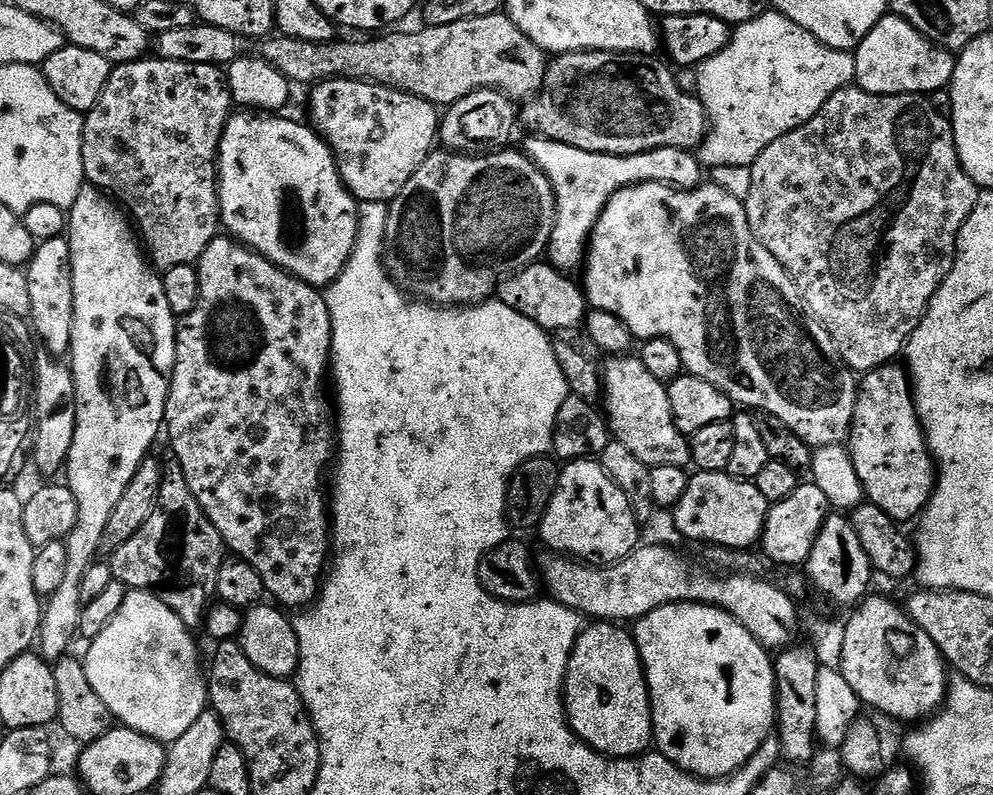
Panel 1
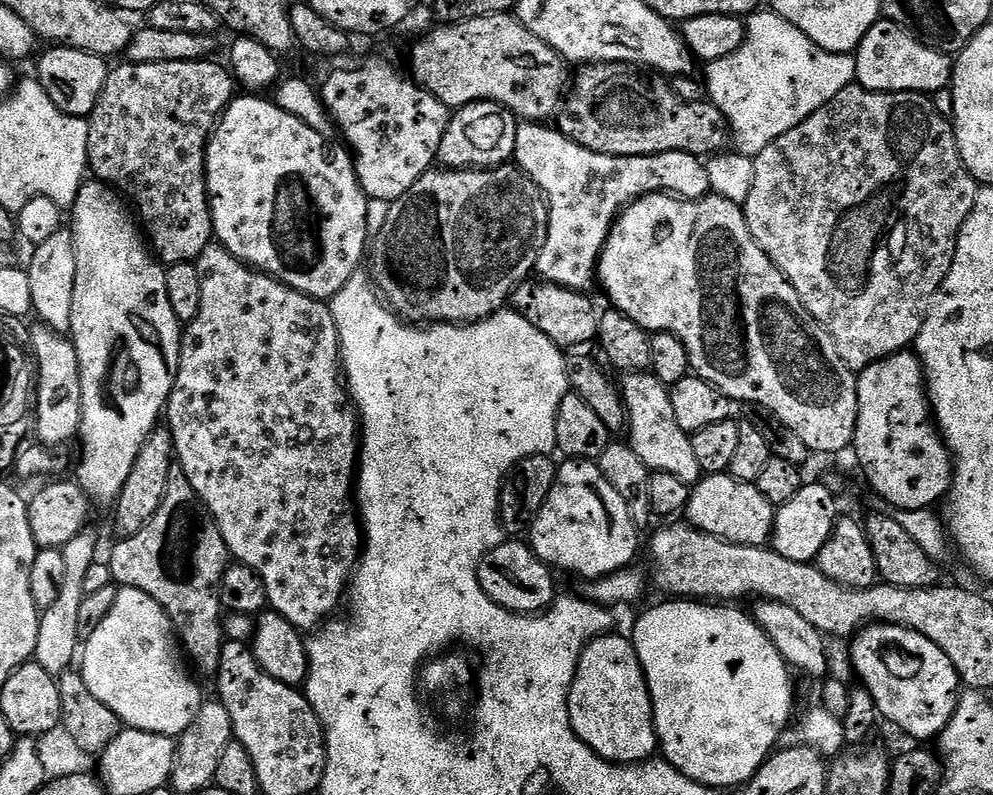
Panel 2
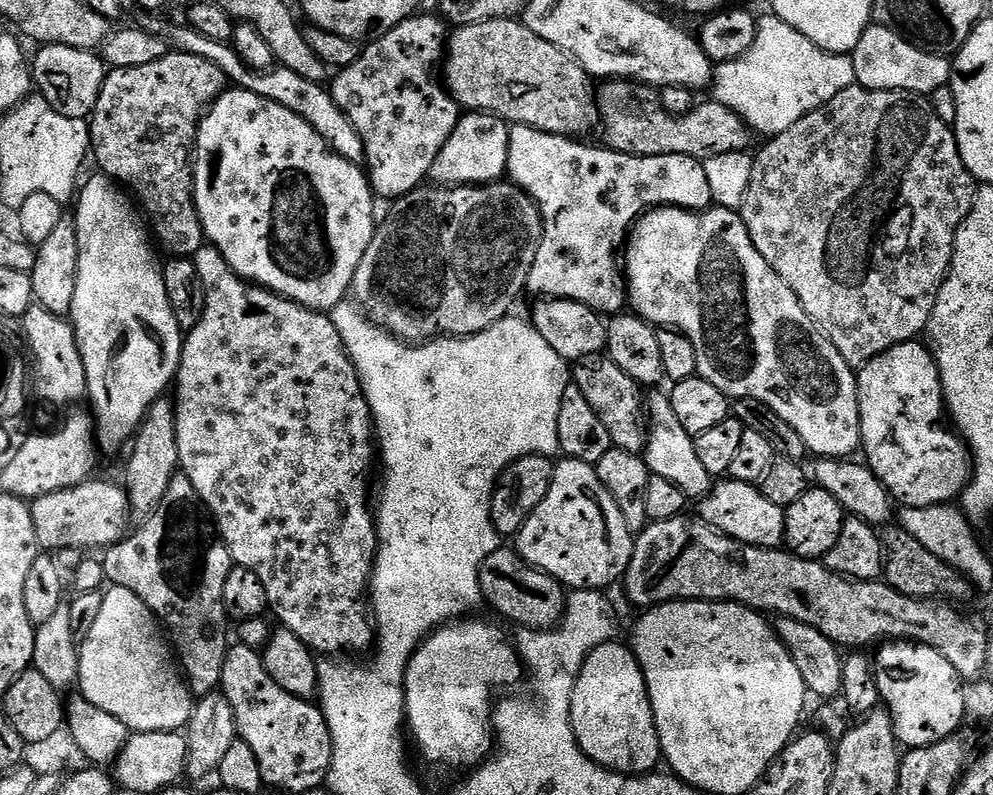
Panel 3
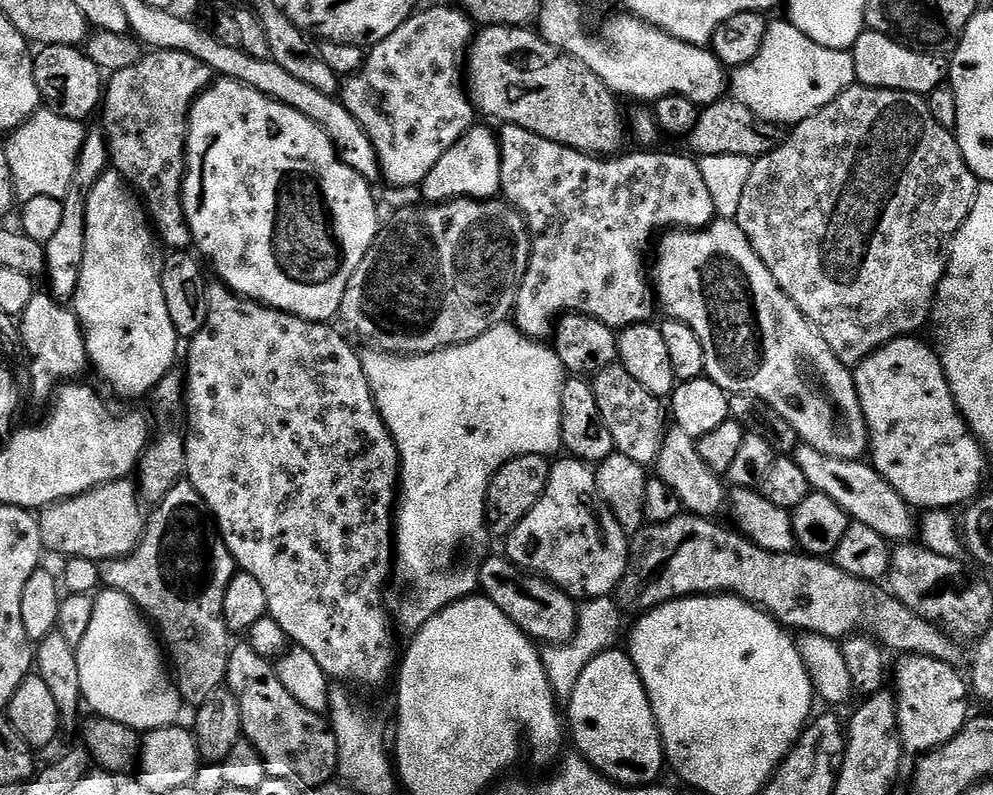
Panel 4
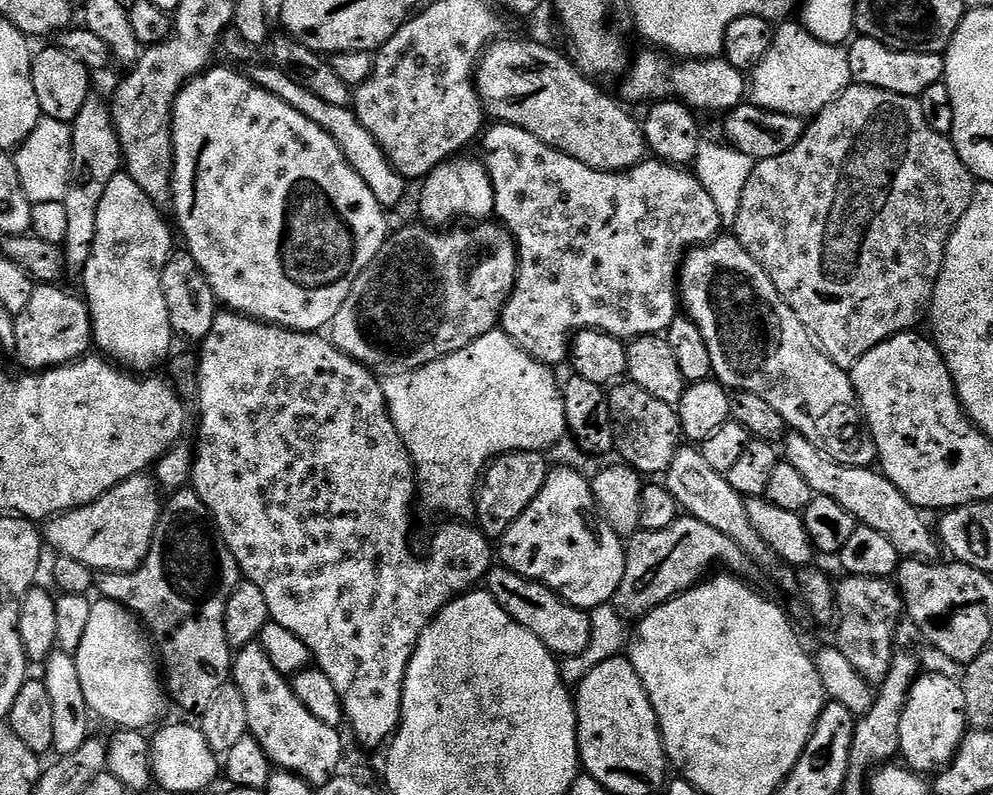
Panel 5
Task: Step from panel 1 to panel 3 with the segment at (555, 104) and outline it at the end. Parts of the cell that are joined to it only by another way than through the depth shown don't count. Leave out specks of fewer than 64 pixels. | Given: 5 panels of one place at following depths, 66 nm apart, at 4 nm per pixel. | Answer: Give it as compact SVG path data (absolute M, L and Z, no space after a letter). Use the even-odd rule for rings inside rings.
M608 78L599 85L594 99L600 108L600 124L604 128L603 143L622 154L635 156L665 156L682 154L698 161L718 158L719 155L749 151L754 139L744 119L734 110L722 106L715 98L709 104L697 103L684 116L675 116L662 106L660 92L635 80Z

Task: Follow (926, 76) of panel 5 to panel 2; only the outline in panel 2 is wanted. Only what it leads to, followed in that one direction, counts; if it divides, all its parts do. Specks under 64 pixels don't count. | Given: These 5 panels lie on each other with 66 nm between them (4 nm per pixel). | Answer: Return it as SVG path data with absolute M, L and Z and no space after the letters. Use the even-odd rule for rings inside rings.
M883 18L862 38L856 57L856 83L871 92L923 92L933 94L952 83L953 57L917 40L911 32Z

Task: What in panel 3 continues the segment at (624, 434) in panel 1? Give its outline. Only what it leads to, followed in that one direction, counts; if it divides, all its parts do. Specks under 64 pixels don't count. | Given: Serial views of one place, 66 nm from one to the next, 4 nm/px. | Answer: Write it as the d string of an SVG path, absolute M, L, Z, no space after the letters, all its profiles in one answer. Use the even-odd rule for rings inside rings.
M660 390L649 391L646 396L646 439L642 455L653 476L666 478L666 482L674 482L674 486L678 486L685 497L699 498L712 489L714 478L706 474L702 467L702 461L694 450L693 436L674 415L671 395L664 393L663 396Z

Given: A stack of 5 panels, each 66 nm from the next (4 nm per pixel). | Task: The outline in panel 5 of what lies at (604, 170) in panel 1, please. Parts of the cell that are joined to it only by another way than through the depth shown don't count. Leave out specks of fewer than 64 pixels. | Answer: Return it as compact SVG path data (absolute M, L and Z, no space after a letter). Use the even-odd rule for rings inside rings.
M499 122L493 123L491 126L493 128L489 127L482 136L482 141L484 140L482 163L485 170L488 171L488 177L494 188L495 219L503 224L514 237L518 249L516 285L500 315L499 327L502 331L523 352L549 366L557 366L556 364L562 363L563 360L565 363L570 356L572 337L587 328L617 336L618 339L625 342L635 340L638 336L658 336L667 333L670 322L674 322L674 318L678 314L678 288L674 281L677 279L682 257L686 250L708 244L722 232L720 216L717 207L714 206L714 199L710 198L710 194L706 192L706 188L699 178L691 171L676 168L672 164L664 164L655 158L645 158L641 164L635 164L626 172L594 170L590 166L546 146L546 142L534 138L534 134L526 134L526 130L522 130L518 126Z

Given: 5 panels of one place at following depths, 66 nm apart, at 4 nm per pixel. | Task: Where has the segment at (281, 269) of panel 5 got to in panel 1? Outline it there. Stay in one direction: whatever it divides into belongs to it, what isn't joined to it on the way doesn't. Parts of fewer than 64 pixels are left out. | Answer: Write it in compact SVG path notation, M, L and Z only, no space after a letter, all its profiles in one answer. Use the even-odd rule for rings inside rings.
M248 110L241 111L239 114L229 116L228 125L224 127L224 133L220 139L218 183L220 185L220 223L223 231L233 240L243 244L246 248L251 248L259 256L267 258L274 266L278 266L284 272L289 272L291 276L306 282L310 287L327 289L328 285L333 284L342 274L356 245L356 235L360 232L360 204L342 182L332 147L324 141L324 137L315 128L307 123L304 125L299 124L296 120L283 120L283 115L280 114L253 114Z

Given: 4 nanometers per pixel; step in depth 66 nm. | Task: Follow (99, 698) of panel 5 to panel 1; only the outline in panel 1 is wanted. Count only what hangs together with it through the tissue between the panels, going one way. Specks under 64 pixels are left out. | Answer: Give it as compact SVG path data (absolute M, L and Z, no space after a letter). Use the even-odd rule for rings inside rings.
M129 590L118 614L110 618L106 630L90 641L87 645L88 656L83 657L86 678L90 678L90 686L94 686L98 698L106 702L113 717L123 727L146 734L167 746L182 738L182 734L186 734L186 730L198 722L198 718L209 707L208 685L202 668L200 672L200 652L192 636L195 635L184 625L182 618L178 618L178 614L174 614L174 610L170 610L162 598L153 592Z

